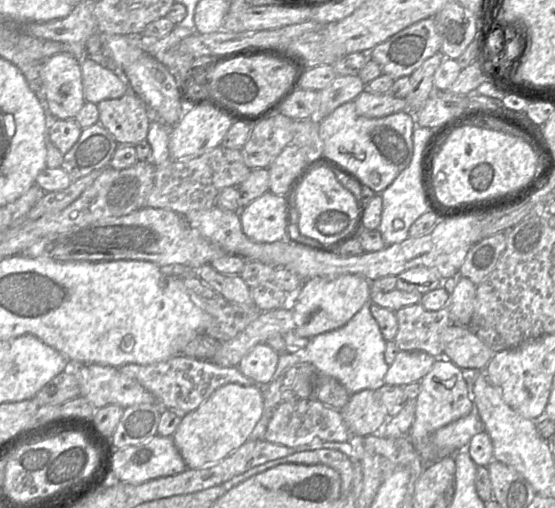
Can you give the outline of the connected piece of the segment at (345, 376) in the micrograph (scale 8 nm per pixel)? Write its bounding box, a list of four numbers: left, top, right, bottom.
[248,300,389,440]

